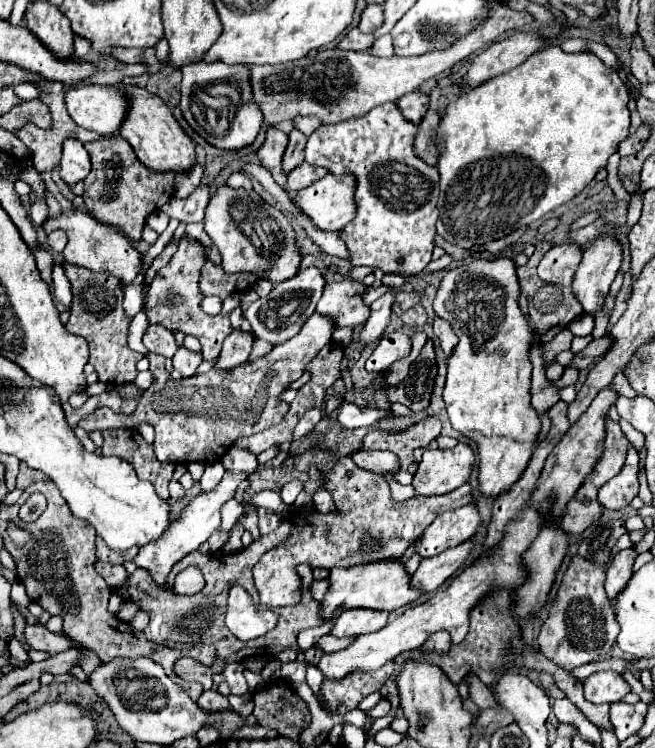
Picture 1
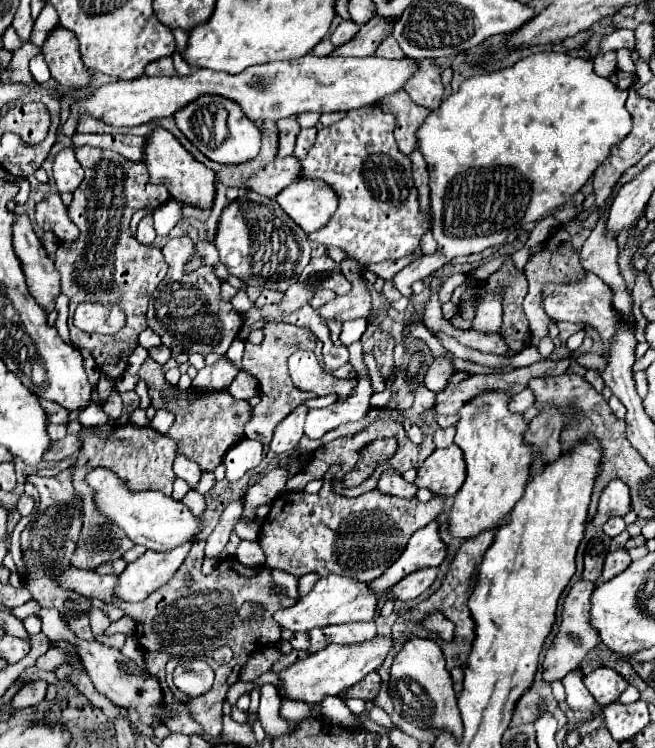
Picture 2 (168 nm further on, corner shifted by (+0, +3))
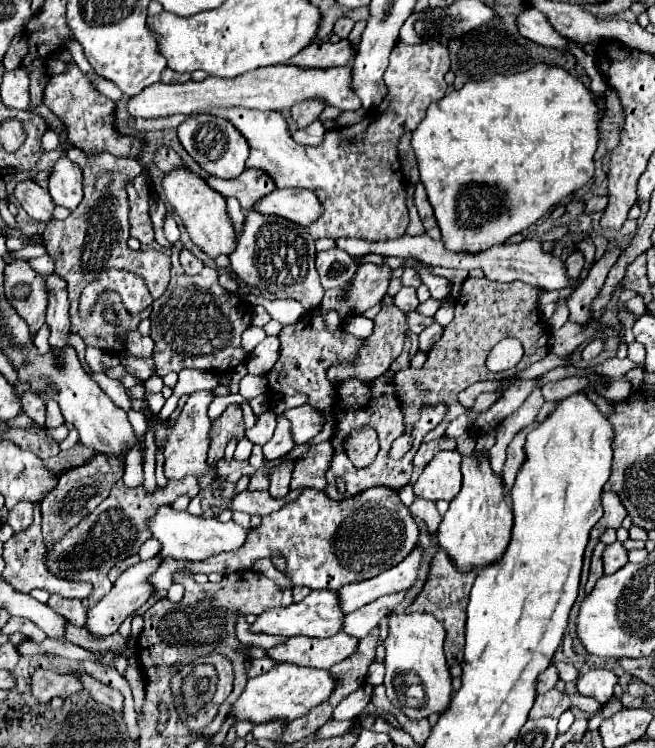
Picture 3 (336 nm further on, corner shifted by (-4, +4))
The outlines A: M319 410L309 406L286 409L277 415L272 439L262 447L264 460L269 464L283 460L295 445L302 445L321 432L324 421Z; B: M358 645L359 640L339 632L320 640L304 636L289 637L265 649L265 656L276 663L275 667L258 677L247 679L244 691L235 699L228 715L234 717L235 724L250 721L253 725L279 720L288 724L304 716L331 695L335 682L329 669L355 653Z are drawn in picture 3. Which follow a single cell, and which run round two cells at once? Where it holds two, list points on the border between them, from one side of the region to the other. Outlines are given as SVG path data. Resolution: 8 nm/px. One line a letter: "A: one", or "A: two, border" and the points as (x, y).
A: two, border (280, 415), (288, 422), (291, 439), (295, 444)
B: two, border (276, 664), (292, 663), (299, 667), (328, 670)

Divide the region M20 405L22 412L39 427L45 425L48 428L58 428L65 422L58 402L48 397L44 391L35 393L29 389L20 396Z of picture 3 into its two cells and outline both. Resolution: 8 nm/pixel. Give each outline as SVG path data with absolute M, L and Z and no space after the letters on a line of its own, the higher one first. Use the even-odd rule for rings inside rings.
M30 389L20 396L20 405L22 412L28 415L36 425L43 427L46 420L45 403L41 397Z
M44 391L42 392L36 392L41 399L43 399L45 403L45 410L46 410L46 420L45 420L45 426L48 428L58 428L58 426L61 426L64 424L65 419L62 415L58 402L51 399L51 397L47 396L47 393Z

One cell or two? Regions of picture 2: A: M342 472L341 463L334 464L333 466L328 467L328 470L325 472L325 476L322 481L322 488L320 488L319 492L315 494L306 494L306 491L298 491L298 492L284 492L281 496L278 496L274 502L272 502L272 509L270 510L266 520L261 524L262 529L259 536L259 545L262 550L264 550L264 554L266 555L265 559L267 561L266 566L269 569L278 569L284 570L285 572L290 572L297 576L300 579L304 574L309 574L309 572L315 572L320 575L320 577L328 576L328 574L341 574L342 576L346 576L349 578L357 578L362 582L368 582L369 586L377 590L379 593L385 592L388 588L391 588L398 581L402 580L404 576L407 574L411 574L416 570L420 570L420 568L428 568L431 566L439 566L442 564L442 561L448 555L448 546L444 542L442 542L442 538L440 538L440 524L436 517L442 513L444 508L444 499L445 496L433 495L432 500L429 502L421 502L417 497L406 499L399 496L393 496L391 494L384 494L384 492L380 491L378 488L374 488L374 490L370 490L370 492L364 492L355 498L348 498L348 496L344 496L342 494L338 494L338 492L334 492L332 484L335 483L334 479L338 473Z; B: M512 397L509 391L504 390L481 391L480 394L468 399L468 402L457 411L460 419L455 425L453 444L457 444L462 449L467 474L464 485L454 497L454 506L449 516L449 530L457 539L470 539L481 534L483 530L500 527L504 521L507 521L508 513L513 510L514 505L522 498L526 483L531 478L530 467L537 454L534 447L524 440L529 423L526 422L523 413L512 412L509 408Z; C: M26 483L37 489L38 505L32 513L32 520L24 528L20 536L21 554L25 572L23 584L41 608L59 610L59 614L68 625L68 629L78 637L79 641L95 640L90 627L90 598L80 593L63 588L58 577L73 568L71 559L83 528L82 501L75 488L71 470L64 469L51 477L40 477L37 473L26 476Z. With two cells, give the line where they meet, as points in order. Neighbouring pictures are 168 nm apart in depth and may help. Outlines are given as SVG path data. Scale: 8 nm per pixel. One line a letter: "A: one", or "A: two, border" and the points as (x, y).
A: two, border (435, 519), (420, 527), (409, 538), (407, 544), (391, 565), (369, 583)
B: one
C: one

